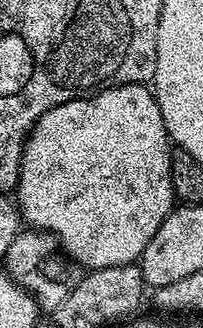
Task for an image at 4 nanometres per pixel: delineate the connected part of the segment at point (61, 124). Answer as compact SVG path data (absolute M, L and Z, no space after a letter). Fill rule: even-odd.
M118 84L115 88L104 88L93 94L87 94L77 100L69 100L52 110L48 110L39 118L30 135L26 137L26 145L22 151L22 169L18 172L16 185L16 203L20 215L31 229L49 232L58 241L61 251L75 265L83 269L107 268L108 266L124 266L141 261L142 251L152 242L152 234L160 230L164 218L176 207L174 183L170 173L170 158L172 155L172 141L166 134L164 118L160 114L160 106L153 91L145 84Z

